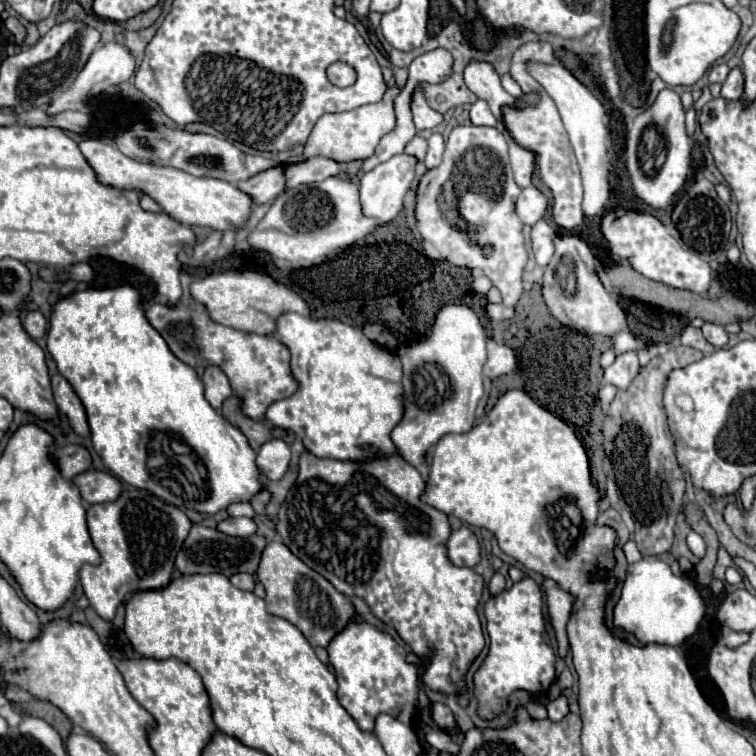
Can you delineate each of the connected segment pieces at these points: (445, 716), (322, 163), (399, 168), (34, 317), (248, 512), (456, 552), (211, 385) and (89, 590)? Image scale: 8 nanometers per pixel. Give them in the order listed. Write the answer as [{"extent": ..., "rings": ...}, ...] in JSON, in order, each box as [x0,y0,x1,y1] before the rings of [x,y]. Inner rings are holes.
[{"extent":[432,704,458,732],"rings":[[[432,704],[432,718],[446,732],[456,732],[458,730],[454,714],[444,704]]]},{"extent":[286,158,364,188],"rings":[[[308,158],[306,162],[294,164],[286,168],[286,188],[294,188],[298,184],[312,184],[312,182],[322,182],[330,176],[338,176],[340,172],[344,172],[346,176],[352,178],[352,172],[356,172],[356,168],[360,168],[360,164],[364,164],[364,160],[350,160],[350,162],[334,162],[330,158]]]},{"extent":[360,154,416,224],"rings":[[[400,154],[400,156],[394,156],[388,162],[378,164],[374,170],[366,172],[360,178],[360,202],[362,202],[364,214],[376,218],[380,224],[386,224],[386,222],[394,220],[398,216],[398,212],[402,210],[404,194],[408,192],[412,180],[414,180],[414,166],[416,166],[414,156]]]},{"extent":[24,310,46,340],"rings":[[[34,310],[34,312],[28,312],[26,318],[24,318],[24,330],[30,334],[30,338],[38,340],[46,334],[46,318]]]},{"extent":[226,502,254,516],"rings":[[[240,502],[240,504],[230,504],[228,508],[226,508],[226,512],[230,514],[230,516],[254,516],[254,510],[252,510],[252,506],[250,504],[244,504],[244,502]]]},{"extent":[448,526,480,568],"rings":[[[462,526],[460,530],[454,530],[448,540],[448,554],[456,566],[472,568],[480,560],[478,538],[466,526]]]},{"extent":[202,366,232,410],"rings":[[[208,366],[204,376],[202,376],[202,382],[204,382],[204,388],[206,388],[206,400],[210,402],[210,406],[214,410],[220,410],[224,400],[228,396],[232,396],[230,382],[228,382],[226,374],[218,366]]]},{"extent":[80,488,192,620],"rings":[[[128,488],[112,504],[88,506],[86,518],[92,542],[102,560],[98,566],[84,564],[80,568],[80,582],[90,606],[104,620],[114,618],[118,604],[128,592],[156,590],[170,582],[176,552],[192,528],[190,518],[180,508],[136,488]]]}]

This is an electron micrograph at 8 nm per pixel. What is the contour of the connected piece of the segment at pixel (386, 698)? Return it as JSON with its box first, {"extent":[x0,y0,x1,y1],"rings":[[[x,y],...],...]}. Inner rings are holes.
{"extent":[328,620,422,732],"rings":[[[364,620],[350,622],[330,642],[328,654],[338,680],[338,702],[356,720],[360,730],[374,732],[372,724],[376,724],[380,712],[388,712],[388,716],[414,726],[422,666],[406,662],[406,650],[392,636],[372,628]]]}

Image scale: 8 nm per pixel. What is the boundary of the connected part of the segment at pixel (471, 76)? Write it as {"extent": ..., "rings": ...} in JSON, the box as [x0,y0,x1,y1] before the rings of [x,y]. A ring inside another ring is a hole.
{"extent":[464,60,516,118],"rings":[[[470,60],[464,68],[466,86],[482,100],[490,104],[496,118],[502,118],[502,106],[512,106],[516,100],[510,96],[502,84],[496,68],[484,60]]]}

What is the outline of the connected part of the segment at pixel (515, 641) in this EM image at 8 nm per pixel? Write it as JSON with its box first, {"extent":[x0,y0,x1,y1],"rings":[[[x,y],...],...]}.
{"extent":[474,574,554,718],"rings":[[[524,574],[524,578],[520,582],[516,582],[510,590],[504,590],[486,602],[484,616],[488,620],[486,630],[490,634],[490,652],[488,652],[486,662],[474,674],[480,716],[492,718],[496,712],[500,712],[506,706],[506,696],[516,688],[524,688],[528,692],[544,692],[552,684],[552,680],[554,680],[554,650],[544,642],[546,624],[544,624],[542,608],[544,608],[542,590],[540,590],[538,582],[528,574]]]}

